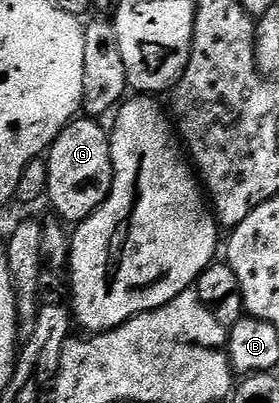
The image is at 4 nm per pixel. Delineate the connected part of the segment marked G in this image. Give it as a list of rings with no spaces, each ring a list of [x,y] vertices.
[[[75,119],[64,126],[58,138],[50,144],[45,158],[48,167],[46,197],[63,222],[77,223],[88,219],[110,194],[114,182],[110,133],[98,125],[101,124],[94,119]]]

